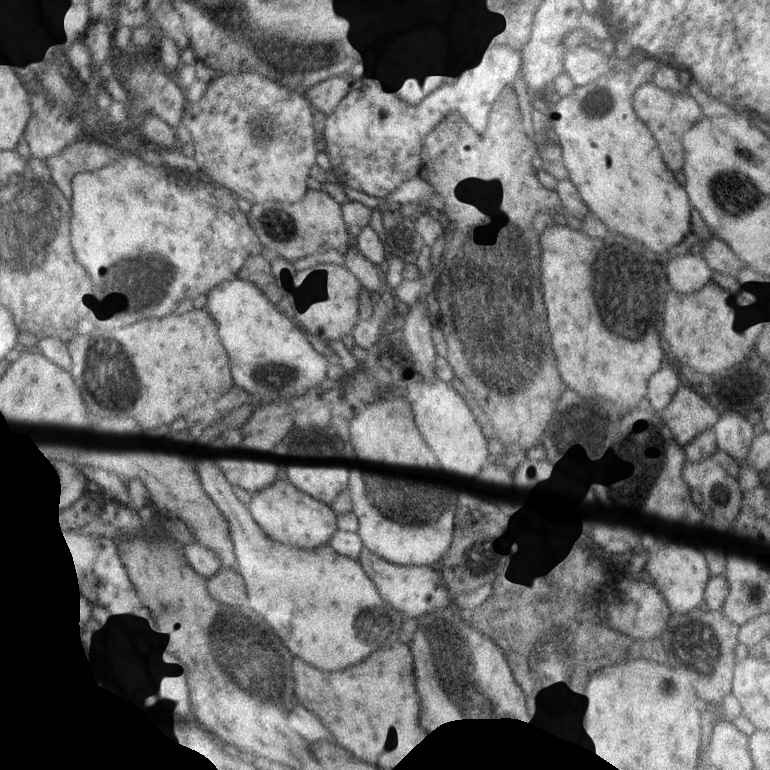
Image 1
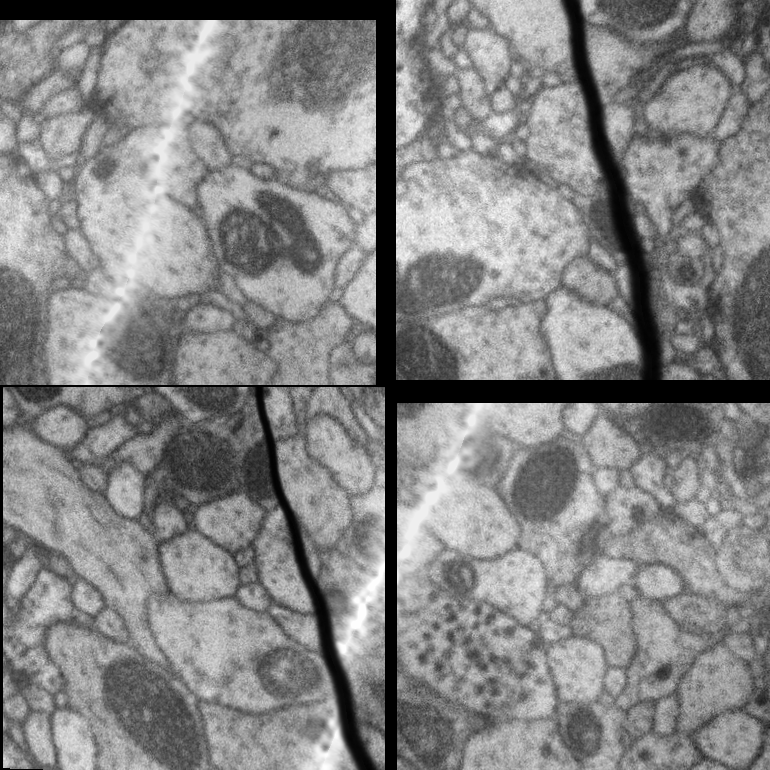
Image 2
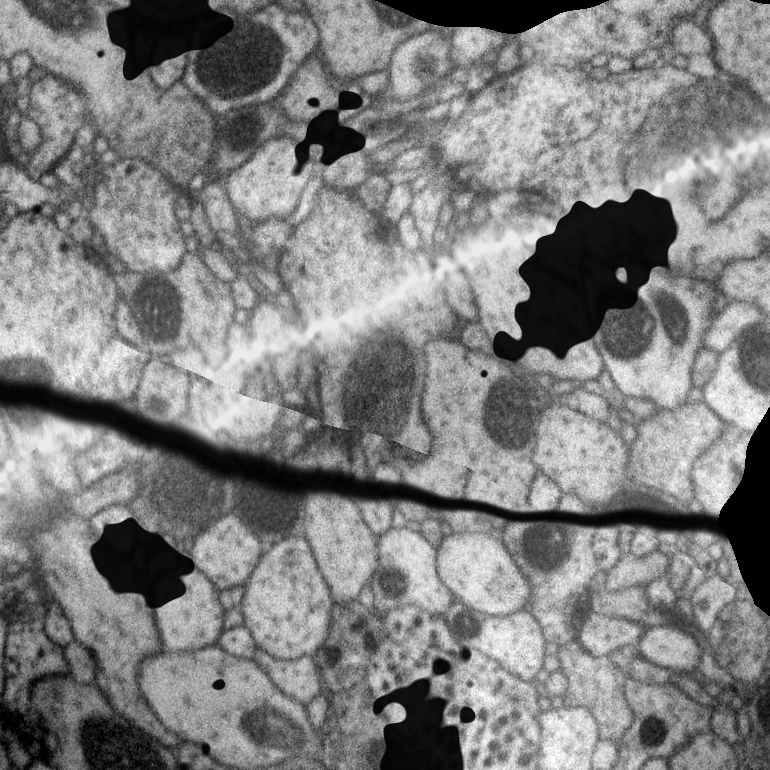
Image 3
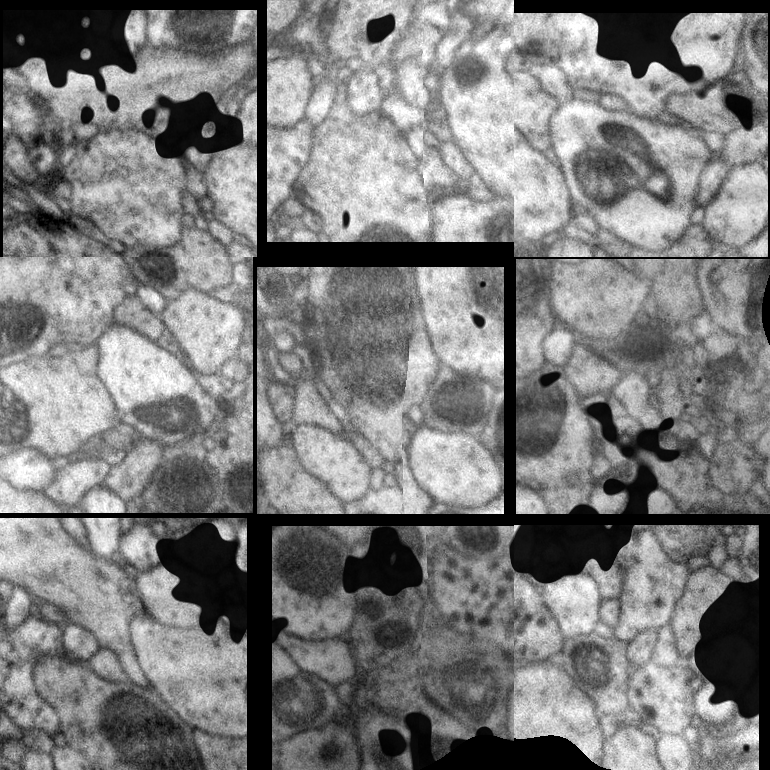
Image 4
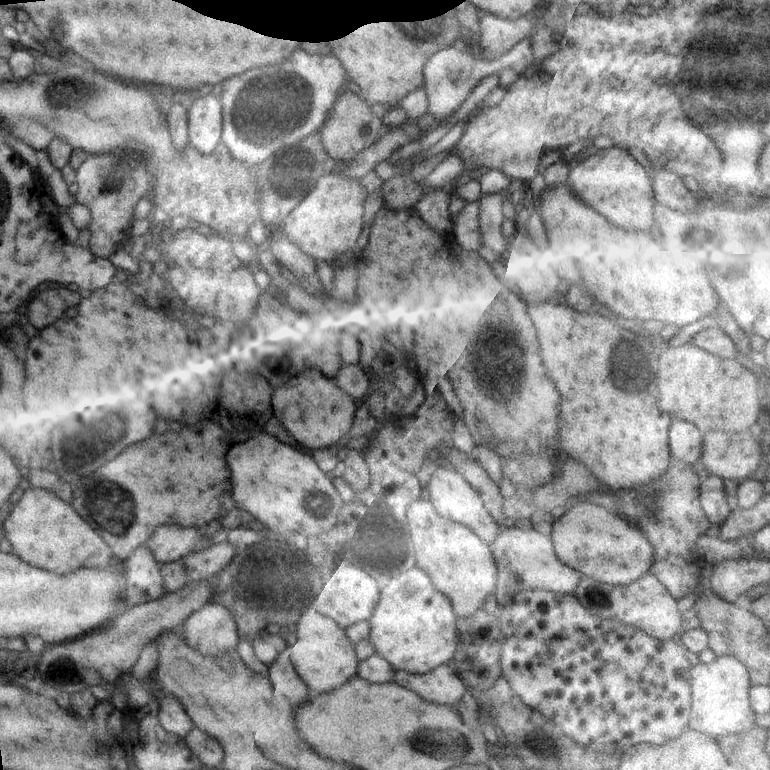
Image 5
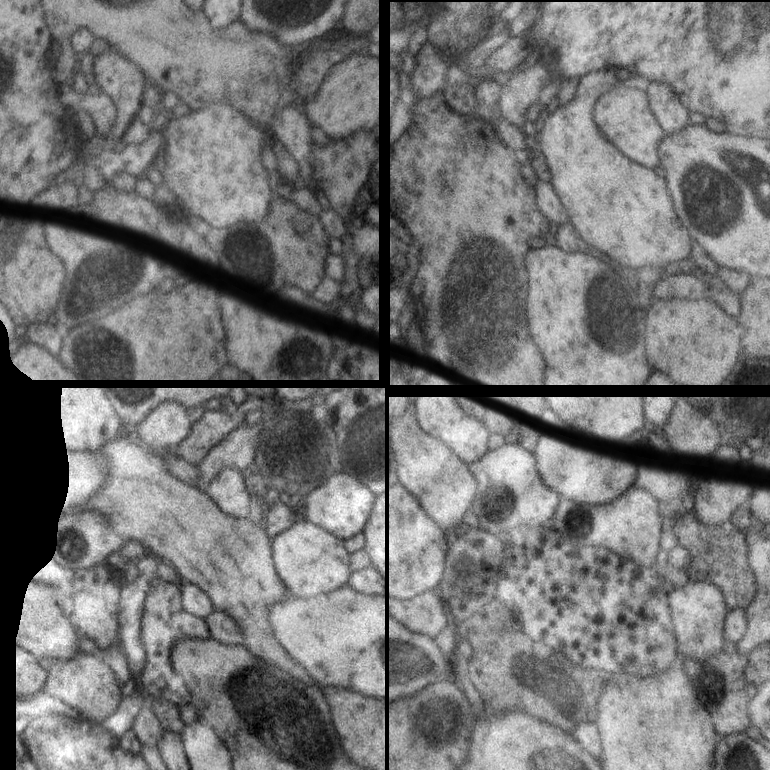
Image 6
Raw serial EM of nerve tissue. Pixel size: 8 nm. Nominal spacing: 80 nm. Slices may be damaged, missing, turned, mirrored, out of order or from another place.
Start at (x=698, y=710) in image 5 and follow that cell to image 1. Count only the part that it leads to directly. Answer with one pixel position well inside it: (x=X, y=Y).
(x=682, y=573)

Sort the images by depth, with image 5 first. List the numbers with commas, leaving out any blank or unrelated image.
5, 3, 6, 2, 4, 1

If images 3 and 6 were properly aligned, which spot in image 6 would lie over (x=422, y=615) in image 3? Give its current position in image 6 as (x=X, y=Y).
(x=534, y=523)

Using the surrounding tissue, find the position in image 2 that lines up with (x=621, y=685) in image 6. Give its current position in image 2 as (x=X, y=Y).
(x=489, y=730)

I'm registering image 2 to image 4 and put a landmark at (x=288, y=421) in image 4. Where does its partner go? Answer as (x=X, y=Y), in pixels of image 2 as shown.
(x=303, y=407)

